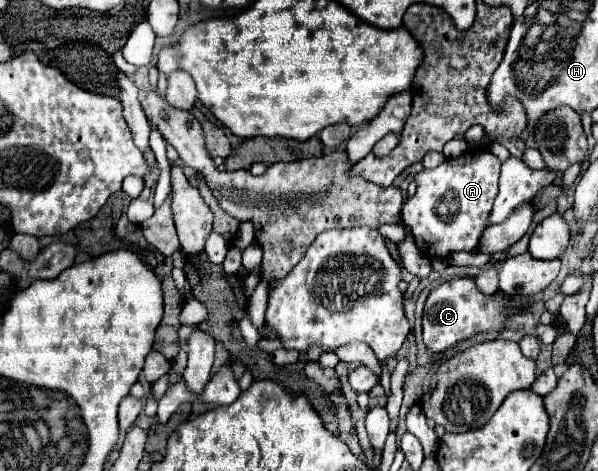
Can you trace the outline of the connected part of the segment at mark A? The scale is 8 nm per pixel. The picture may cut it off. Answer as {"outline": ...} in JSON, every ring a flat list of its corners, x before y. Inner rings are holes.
{"outline":[[469,148,459,158,445,160,433,170,415,174,417,192,403,204,401,218,411,228,417,248,423,254,447,258,451,252,473,252,477,248,497,194,499,168,501,162,489,148]]}

